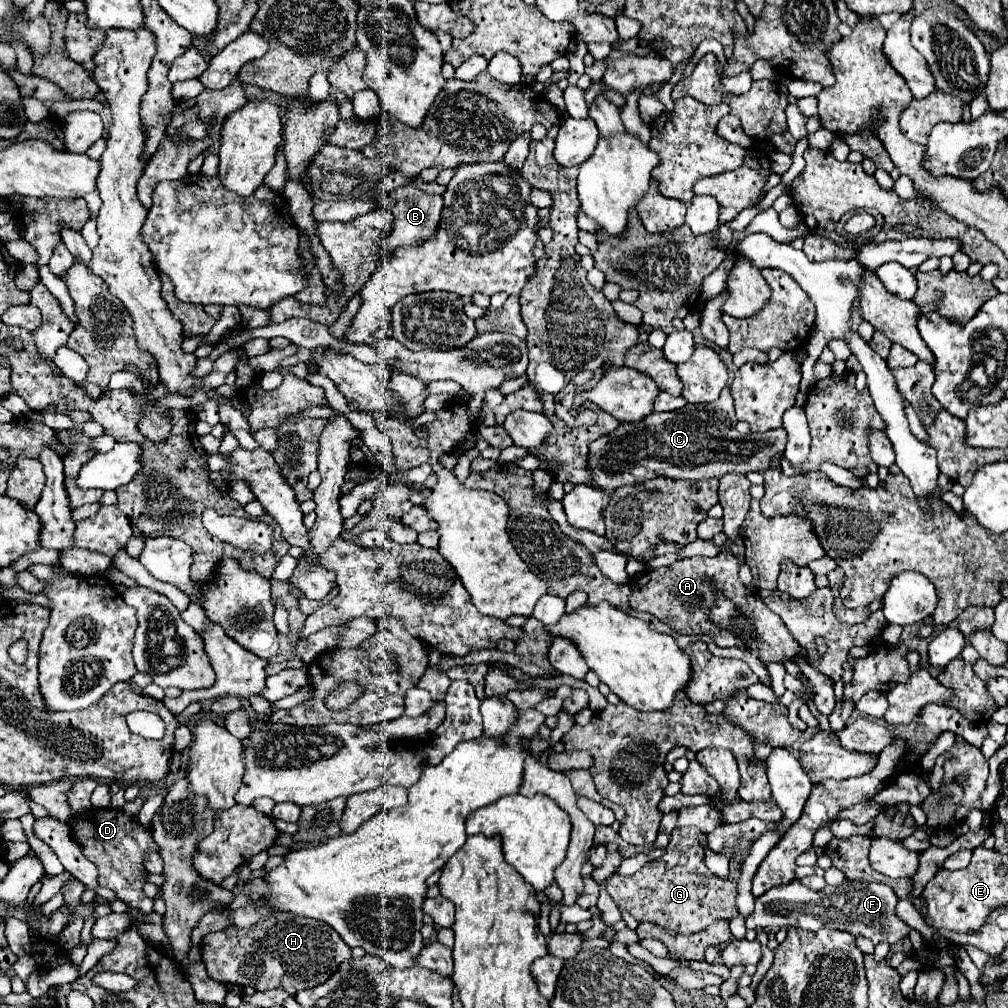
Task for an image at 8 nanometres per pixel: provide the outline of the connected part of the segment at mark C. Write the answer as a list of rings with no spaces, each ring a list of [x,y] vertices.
[[[725,388],[721,392],[721,398],[711,404],[685,404],[683,408],[675,412],[659,412],[659,414],[649,414],[639,422],[629,422],[621,424],[617,430],[611,434],[605,434],[597,440],[591,442],[589,450],[589,462],[587,462],[587,472],[591,474],[589,484],[593,488],[601,488],[605,492],[613,492],[619,486],[625,484],[635,484],[643,482],[649,478],[657,476],[669,476],[677,480],[709,480],[709,478],[723,478],[729,472],[765,472],[771,468],[771,460],[777,454],[785,452],[787,444],[787,432],[785,428],[775,428],[763,434],[739,434],[735,430],[737,418],[733,414],[733,398],[731,392]]]

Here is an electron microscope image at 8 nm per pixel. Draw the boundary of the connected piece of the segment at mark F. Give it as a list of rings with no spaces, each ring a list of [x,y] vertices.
[[[793,880],[783,886],[775,886],[767,890],[763,896],[755,900],[755,910],[747,916],[747,928],[767,928],[767,926],[799,926],[807,930],[819,928],[839,928],[849,934],[861,934],[869,938],[873,944],[879,942],[901,942],[901,938],[909,932],[907,924],[895,916],[897,894],[885,884],[873,882],[849,882],[845,886],[825,886],[815,892],[803,886],[799,880]]]

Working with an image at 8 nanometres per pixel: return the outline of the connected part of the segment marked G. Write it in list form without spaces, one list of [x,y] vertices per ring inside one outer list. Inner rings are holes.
[[[675,828],[671,842],[661,858],[647,862],[633,876],[613,874],[605,882],[605,888],[613,902],[621,910],[627,910],[631,916],[635,916],[637,922],[657,924],[671,934],[695,934],[719,920],[733,920],[735,916],[739,916],[735,902],[737,880],[745,858],[751,854],[751,848],[743,850],[739,836],[731,836],[727,840],[723,854],[729,858],[729,878],[723,880],[705,866],[705,848],[697,840],[697,834],[705,832],[687,834],[681,828]]]

